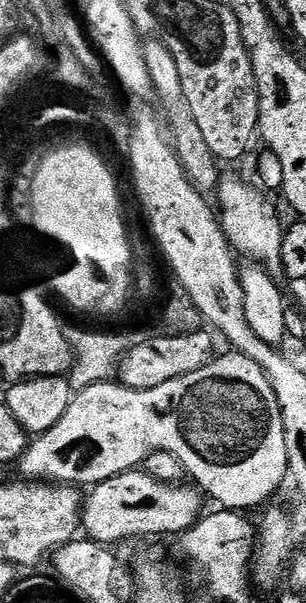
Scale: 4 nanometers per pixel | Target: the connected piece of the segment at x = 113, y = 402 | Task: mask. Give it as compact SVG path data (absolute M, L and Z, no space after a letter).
M229 353L224 355L223 358L221 356L215 357L204 368L200 368L196 372L188 372L188 376L176 376L176 380L168 380L168 384L156 384L156 388L137 390L122 385L121 381L111 380L100 384L92 384L92 388L77 391L73 400L68 404L68 412L64 412L64 416L56 424L56 428L48 428L48 432L37 435L27 445L26 451L22 453L22 457L16 463L16 470L22 473L19 475L23 479L32 482L53 482L75 488L83 488L82 486L93 488L110 477L115 477L120 473L127 473L129 470L139 469L142 462L152 452L168 452L172 456L176 456L176 460L180 460L180 464L184 464L187 475L191 479L195 478L193 481L196 483L198 490L207 499L215 498L219 507L239 512L250 512L253 506L263 505L262 507L265 507L267 505L265 502L281 488L282 481L285 483L290 473L288 468L288 447L284 444L284 420L280 420L280 404L276 404L276 392L272 392L272 384L268 380L268 376L264 376L260 364L248 360L248 356L243 354Z

